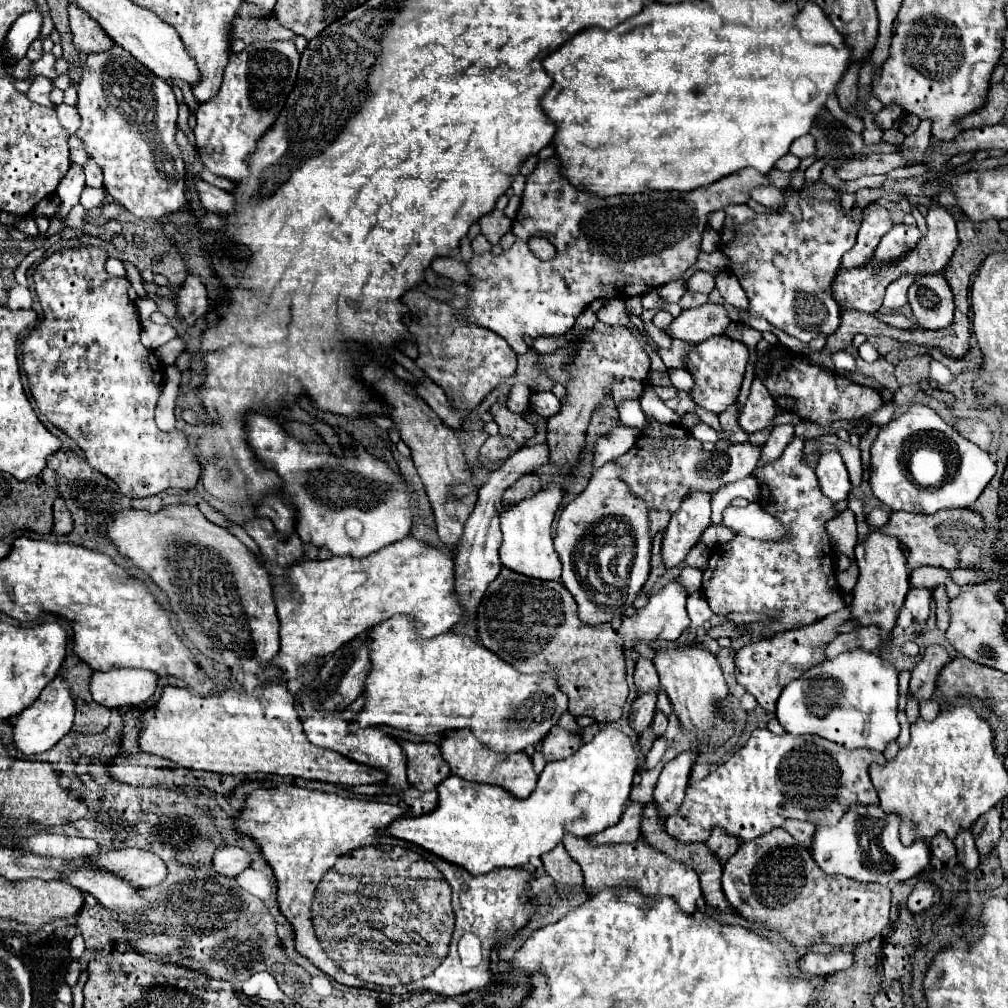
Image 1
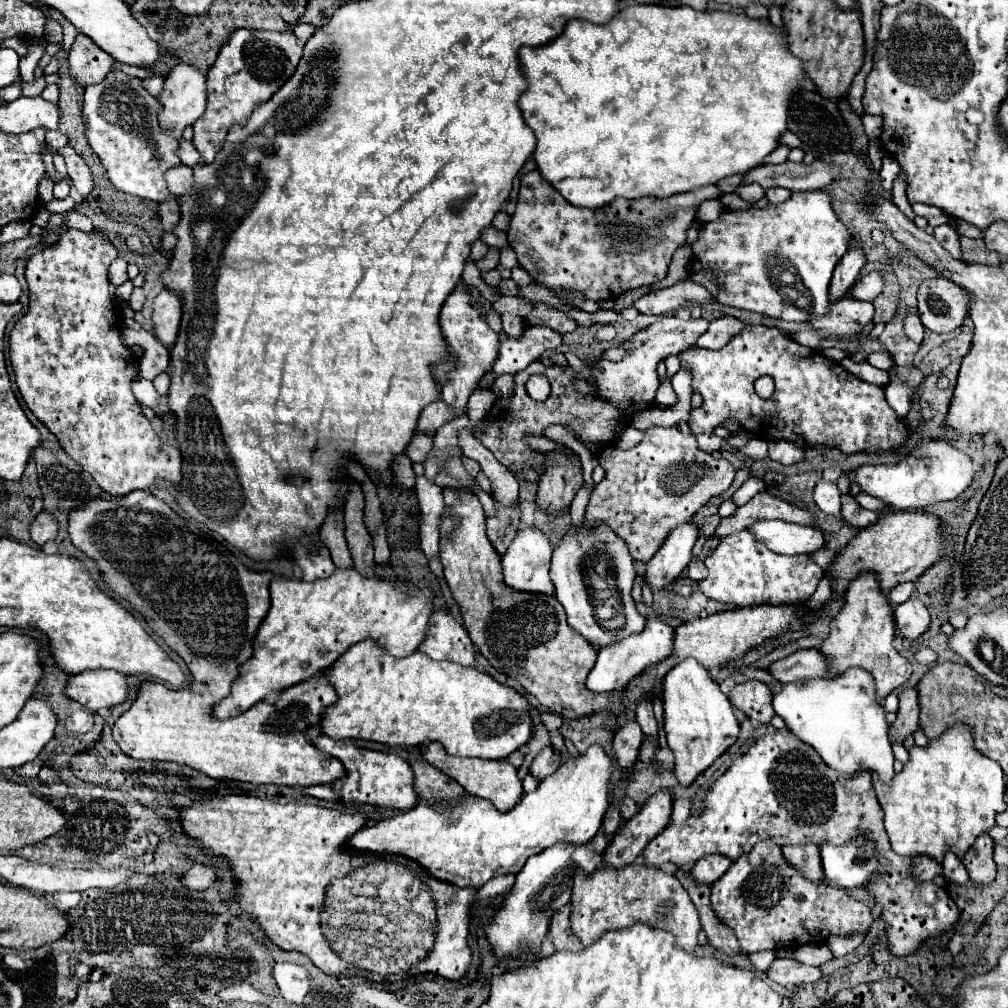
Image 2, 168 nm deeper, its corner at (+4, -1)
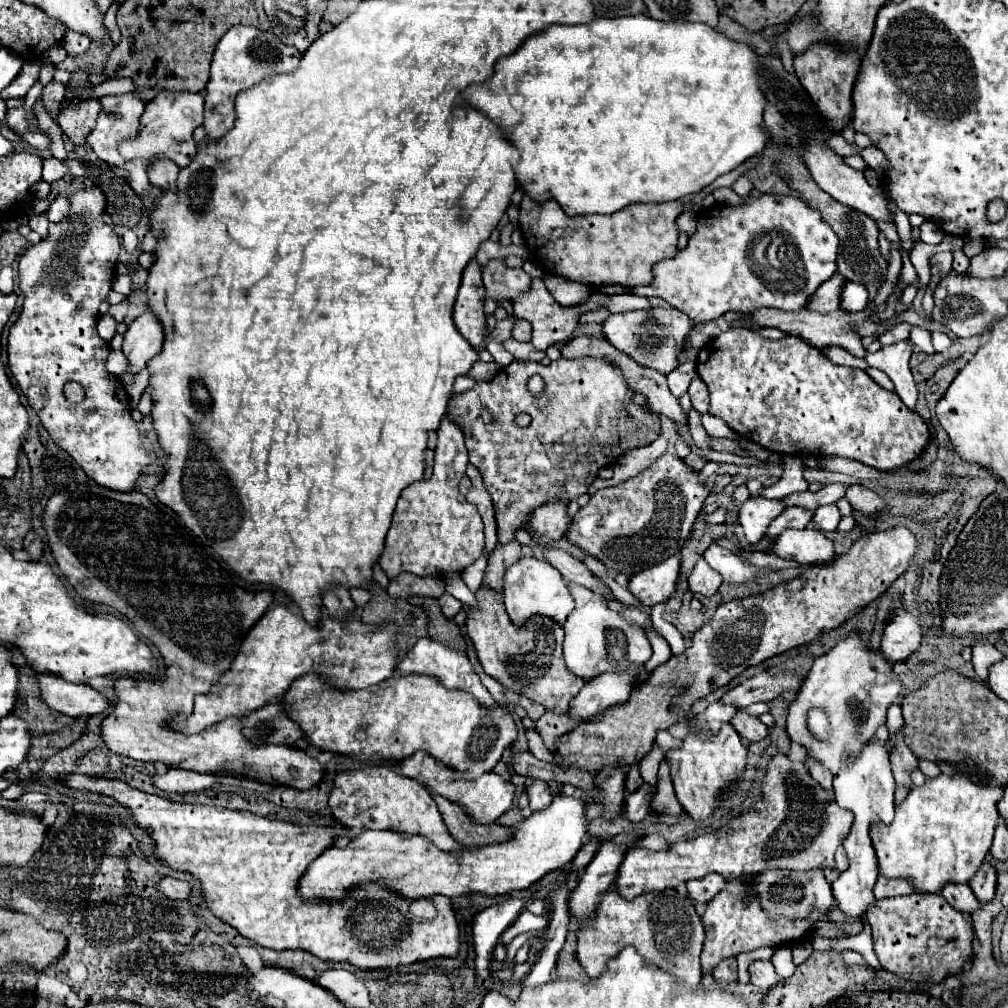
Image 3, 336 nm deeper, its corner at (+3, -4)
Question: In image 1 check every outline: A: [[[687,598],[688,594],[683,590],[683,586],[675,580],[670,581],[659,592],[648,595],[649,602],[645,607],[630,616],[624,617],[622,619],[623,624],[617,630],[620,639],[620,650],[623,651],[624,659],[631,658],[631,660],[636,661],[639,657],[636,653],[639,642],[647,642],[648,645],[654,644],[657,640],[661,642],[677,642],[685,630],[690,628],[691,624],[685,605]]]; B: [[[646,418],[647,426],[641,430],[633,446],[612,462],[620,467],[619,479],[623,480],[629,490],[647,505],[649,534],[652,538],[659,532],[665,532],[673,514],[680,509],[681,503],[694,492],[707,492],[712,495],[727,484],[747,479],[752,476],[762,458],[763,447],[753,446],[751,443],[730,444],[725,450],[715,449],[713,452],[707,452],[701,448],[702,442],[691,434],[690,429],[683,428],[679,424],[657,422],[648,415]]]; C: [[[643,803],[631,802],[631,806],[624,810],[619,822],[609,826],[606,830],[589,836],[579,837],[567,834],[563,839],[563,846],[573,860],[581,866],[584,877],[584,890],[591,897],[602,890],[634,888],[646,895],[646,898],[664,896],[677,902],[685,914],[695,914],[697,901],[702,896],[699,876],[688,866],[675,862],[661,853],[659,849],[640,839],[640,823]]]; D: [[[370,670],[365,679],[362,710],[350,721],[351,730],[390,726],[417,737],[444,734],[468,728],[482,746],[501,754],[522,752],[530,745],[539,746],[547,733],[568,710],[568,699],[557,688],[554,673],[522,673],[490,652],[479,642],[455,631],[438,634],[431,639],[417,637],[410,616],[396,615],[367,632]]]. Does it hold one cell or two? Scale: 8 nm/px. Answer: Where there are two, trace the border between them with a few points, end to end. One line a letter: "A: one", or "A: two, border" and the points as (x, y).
A: one
B: one
C: two, border (588, 837), (587, 839), (596, 845), (633, 842), (640, 839)
D: one

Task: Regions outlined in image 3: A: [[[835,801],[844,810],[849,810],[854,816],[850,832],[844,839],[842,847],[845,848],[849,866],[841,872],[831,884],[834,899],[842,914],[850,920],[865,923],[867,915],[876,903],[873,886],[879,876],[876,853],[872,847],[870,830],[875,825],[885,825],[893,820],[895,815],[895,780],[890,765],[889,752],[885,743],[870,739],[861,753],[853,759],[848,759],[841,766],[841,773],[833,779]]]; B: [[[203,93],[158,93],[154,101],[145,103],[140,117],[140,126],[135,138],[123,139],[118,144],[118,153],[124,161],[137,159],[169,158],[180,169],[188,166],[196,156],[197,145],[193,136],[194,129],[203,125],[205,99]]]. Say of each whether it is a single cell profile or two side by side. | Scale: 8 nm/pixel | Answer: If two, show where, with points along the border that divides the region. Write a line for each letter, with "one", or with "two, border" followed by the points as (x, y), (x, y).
A: one
B: one

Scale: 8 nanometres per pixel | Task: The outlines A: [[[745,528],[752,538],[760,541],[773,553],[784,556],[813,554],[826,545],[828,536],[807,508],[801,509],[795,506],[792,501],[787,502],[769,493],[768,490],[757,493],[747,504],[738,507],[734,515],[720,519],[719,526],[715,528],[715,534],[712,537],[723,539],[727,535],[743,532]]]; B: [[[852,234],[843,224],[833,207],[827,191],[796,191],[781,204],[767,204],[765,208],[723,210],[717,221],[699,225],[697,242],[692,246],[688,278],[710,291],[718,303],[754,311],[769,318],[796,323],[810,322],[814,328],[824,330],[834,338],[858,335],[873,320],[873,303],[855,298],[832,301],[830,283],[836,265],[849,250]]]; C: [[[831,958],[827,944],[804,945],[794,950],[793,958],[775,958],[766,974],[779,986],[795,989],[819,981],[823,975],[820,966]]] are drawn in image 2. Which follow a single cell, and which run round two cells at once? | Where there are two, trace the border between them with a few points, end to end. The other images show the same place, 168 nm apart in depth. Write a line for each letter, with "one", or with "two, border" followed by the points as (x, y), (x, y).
A: two, border (745, 527), (750, 522), (763, 517), (767, 519), (783, 519), (819, 528)
B: two, border (832, 301), (826, 314), (822, 317), (814, 317), (809, 321)
C: two, border (793, 958), (805, 964), (819, 967)

